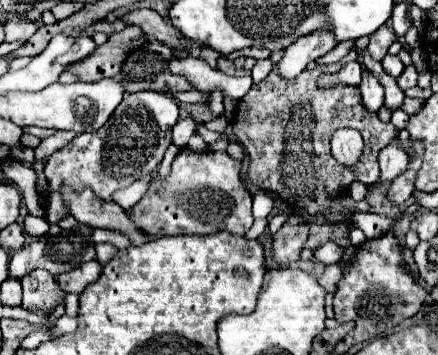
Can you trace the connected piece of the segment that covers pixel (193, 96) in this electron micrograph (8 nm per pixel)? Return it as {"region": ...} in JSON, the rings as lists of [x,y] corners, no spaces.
{"region":[[[189,90],[189,92],[181,92],[181,94],[173,94],[177,100],[181,100],[181,102],[191,102],[191,104],[195,104],[195,102],[203,102],[203,104],[207,104],[209,102],[209,96],[203,96],[201,92],[195,92],[195,90]]]}

